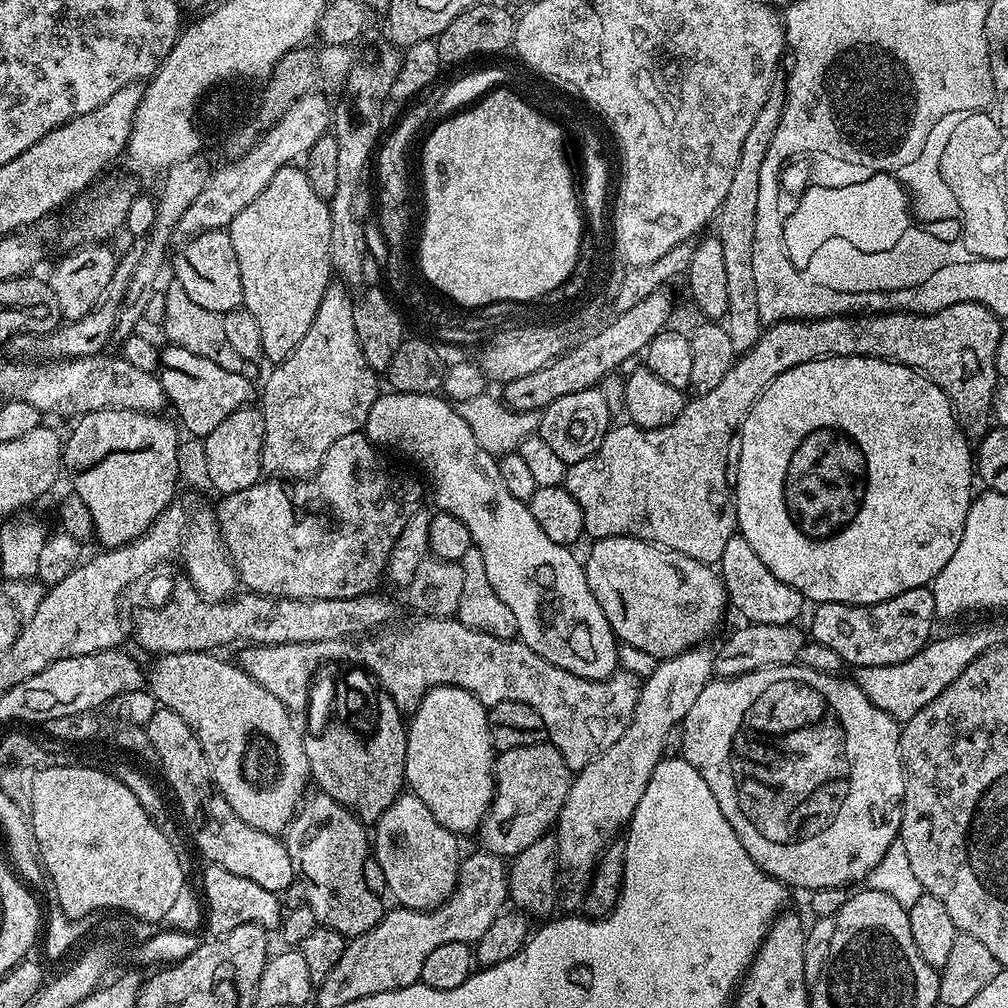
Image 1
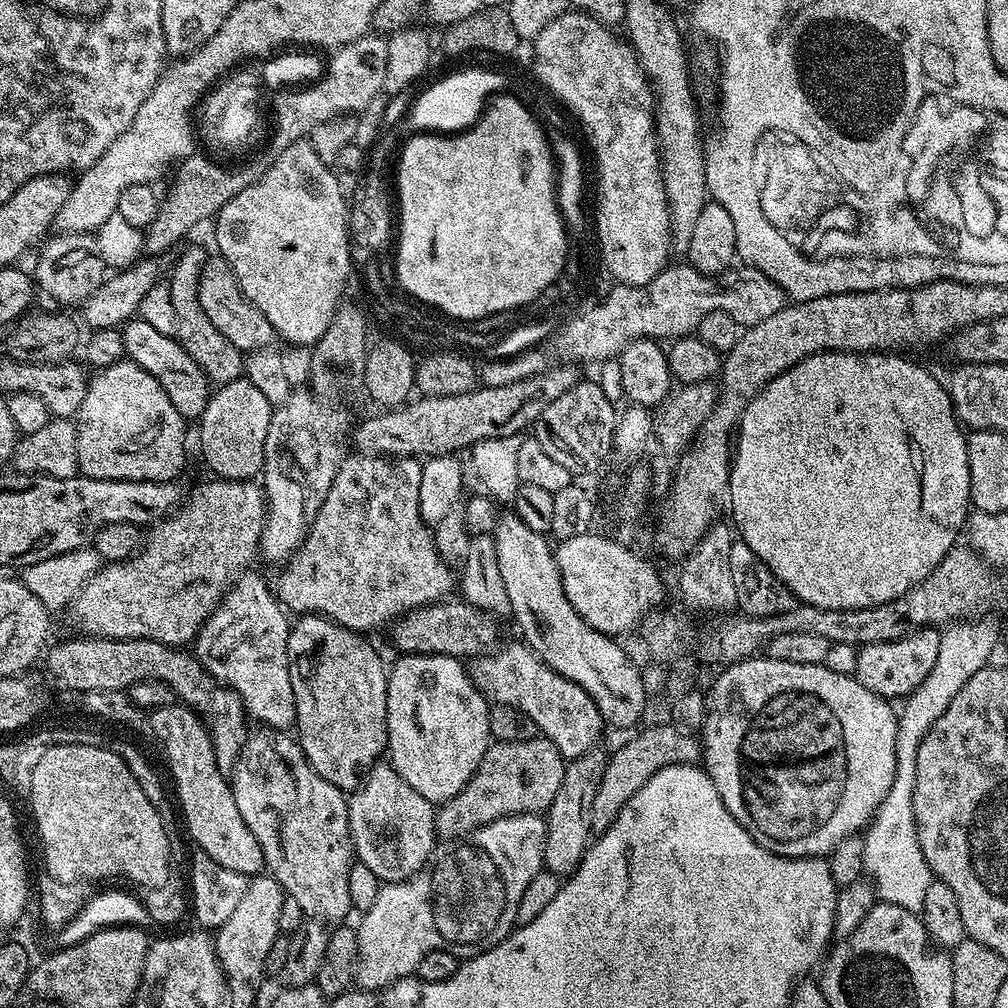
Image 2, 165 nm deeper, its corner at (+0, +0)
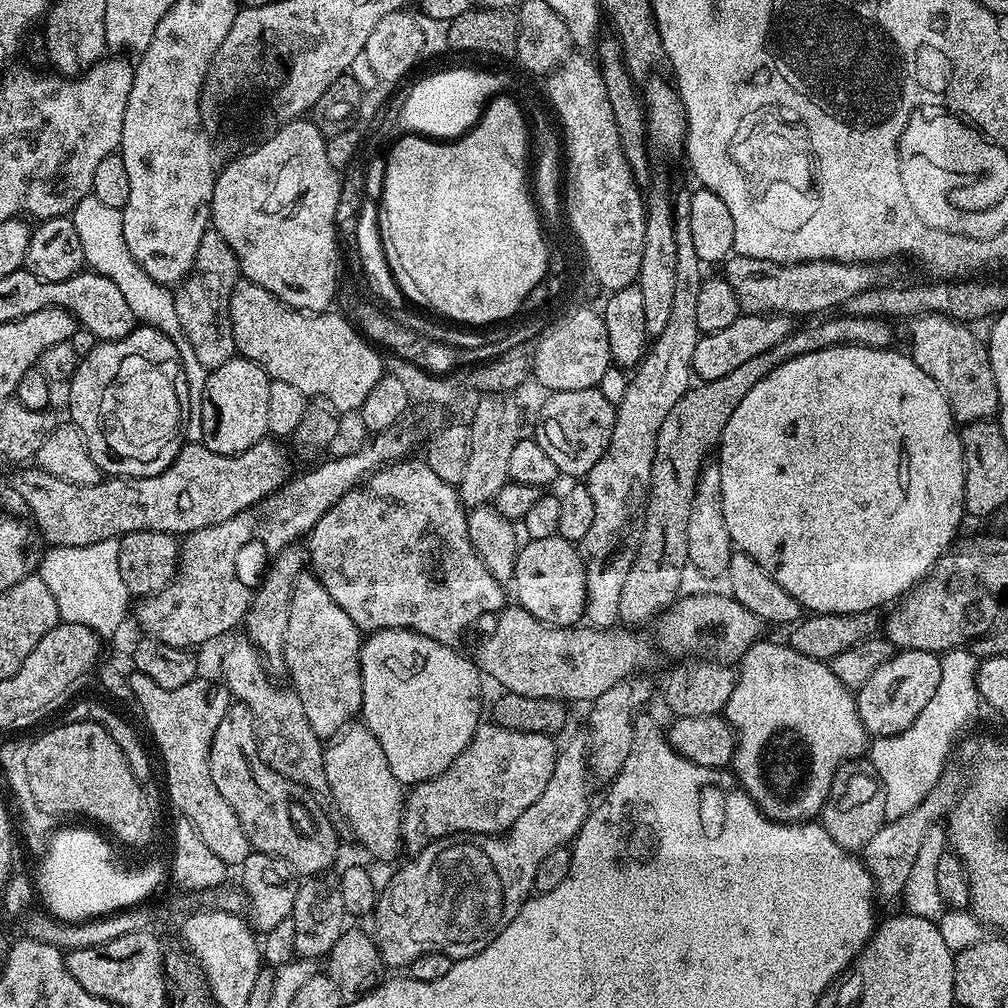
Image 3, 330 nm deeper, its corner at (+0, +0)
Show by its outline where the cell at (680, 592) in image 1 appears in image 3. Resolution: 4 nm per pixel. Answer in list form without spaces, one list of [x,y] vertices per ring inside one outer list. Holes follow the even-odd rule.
[[[558,535],[528,540],[525,545],[517,551],[511,578],[511,583],[516,584],[515,603],[544,624],[553,624],[556,628],[579,625],[586,616],[584,560],[579,547]]]

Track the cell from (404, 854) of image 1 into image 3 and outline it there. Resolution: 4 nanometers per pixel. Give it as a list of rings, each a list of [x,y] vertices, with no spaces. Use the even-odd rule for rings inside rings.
[[[363,726],[351,728],[339,733],[324,748],[327,795],[332,796],[337,810],[348,819],[361,846],[380,860],[392,860],[402,849],[406,788],[398,782],[398,778],[394,778],[394,770],[390,770],[390,762],[386,762],[386,753],[382,750],[382,742],[378,742],[375,734]]]

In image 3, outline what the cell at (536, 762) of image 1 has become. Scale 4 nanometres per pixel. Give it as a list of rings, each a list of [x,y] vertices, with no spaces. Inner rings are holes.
[[[481,722],[472,741],[454,762],[433,780],[415,785],[407,793],[402,818],[403,843],[419,850],[435,840],[459,834],[503,834],[538,798],[554,774],[557,741],[551,736],[506,730]]]

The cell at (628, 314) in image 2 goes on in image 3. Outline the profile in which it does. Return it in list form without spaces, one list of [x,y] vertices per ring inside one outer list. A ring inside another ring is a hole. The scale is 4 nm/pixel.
[[[731,255],[723,261],[723,275],[730,290],[740,303],[741,313],[750,316],[783,314],[793,318],[808,316],[811,312],[824,314],[847,305],[854,294],[877,287],[875,267],[872,264],[843,264],[837,260],[808,260],[804,264],[775,264],[762,258]]]

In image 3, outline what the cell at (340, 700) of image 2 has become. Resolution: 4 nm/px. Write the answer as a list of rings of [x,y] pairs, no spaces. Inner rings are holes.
[[[311,574],[300,576],[294,582],[294,595],[290,597],[290,622],[286,625],[282,657],[292,675],[291,687],[302,702],[302,710],[306,710],[310,730],[321,741],[331,741],[345,731],[351,716],[361,715],[361,643],[360,629],[350,622],[350,614],[330,598],[320,579]]]

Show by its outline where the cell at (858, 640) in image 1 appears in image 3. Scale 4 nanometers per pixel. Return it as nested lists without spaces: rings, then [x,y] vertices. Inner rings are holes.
[[[900,650],[897,651],[889,660],[882,662],[870,678],[855,693],[856,713],[860,716],[860,721],[864,731],[869,737],[893,736],[926,707],[926,702],[934,698],[934,690],[938,690],[938,682],[942,678],[942,666],[940,665],[940,656],[935,652],[926,650]]]

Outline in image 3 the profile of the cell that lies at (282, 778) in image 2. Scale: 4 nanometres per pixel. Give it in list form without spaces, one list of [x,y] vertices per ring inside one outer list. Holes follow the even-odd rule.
[[[239,702],[230,705],[226,710],[226,718],[222,718],[222,722],[218,722],[218,730],[214,730],[214,742],[210,746],[210,778],[214,778],[218,794],[230,802],[230,810],[238,814],[238,822],[242,830],[246,830],[246,838],[255,851],[285,860],[289,868],[297,873],[305,872],[303,875],[308,878],[327,873],[324,871],[335,862],[336,851],[340,848],[340,840],[336,837],[336,828],[331,818],[312,801],[315,799],[311,795],[305,794],[297,785],[291,784],[282,778],[282,774],[270,770],[270,766],[262,762],[253,717]]]

